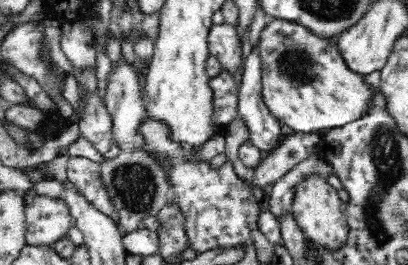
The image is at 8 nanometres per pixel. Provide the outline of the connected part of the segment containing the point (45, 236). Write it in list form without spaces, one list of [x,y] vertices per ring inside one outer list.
[[[38,195],[25,206],[26,235],[28,245],[53,245],[67,236],[75,219],[68,204],[60,197]]]

